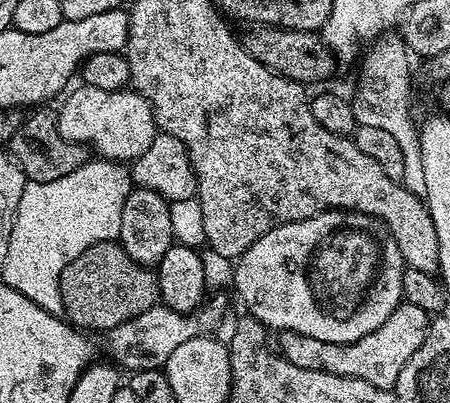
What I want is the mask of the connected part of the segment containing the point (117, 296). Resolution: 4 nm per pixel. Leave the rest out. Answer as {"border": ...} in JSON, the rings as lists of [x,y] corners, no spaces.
{"border":[[[118,241],[98,242],[85,248],[85,252],[74,255],[61,272],[59,287],[66,321],[83,332],[106,332],[117,328],[125,324],[125,320],[133,320],[141,316],[141,312],[149,312],[149,308],[153,308],[160,301],[158,273],[152,267],[137,264],[137,260],[130,258]]]}

